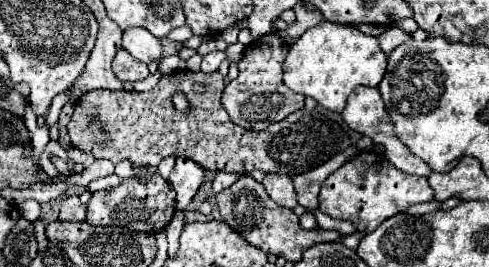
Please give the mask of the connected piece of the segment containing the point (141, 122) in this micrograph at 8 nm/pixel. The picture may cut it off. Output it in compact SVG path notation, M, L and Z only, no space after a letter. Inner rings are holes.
M179 71L171 75L163 75L161 87L135 93L135 91L89 91L83 95L77 105L75 113L67 125L67 133L73 141L73 147L81 151L91 151L97 159L109 159L119 163L121 159L131 159L133 165L159 165L165 157L189 157L199 163L207 171L227 171L227 173L249 173L253 169L261 169L265 173L285 173L295 177L305 173L321 163L325 157L331 159L333 155L349 149L353 145L349 133L321 111L313 109L299 109L285 117L283 121L263 129L251 131L235 125L225 107L221 105L221 91L223 91L223 77L221 73L193 73L193 71ZM195 83L205 83L205 91L201 95L193 93ZM183 91L187 99L191 99L191 111L179 113L171 107L171 93ZM87 111L97 111L103 127L111 133L111 145L101 147L93 139L87 137Z

